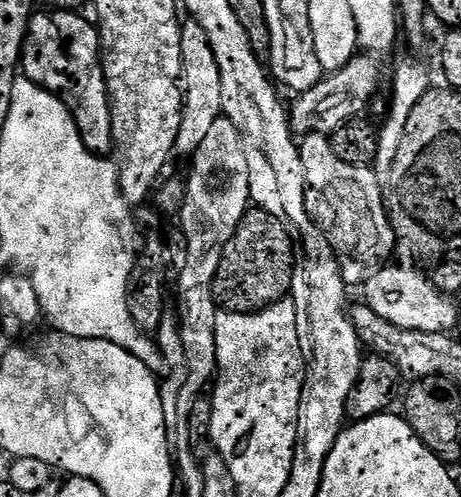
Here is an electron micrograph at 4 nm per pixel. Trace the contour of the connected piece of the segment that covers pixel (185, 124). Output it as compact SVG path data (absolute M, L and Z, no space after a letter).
M187 19L180 34L180 50L182 51L182 78L184 99L182 101L182 117L180 118L180 134L176 134L174 151L180 157L193 157L195 150L208 138L212 125L223 119L222 87L220 86L220 66L216 64L216 54L212 54L212 42L208 42L208 34L200 22Z

